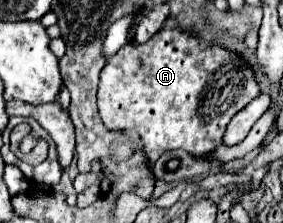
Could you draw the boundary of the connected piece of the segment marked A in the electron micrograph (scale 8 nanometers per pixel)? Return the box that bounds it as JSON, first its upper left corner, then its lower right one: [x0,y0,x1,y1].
[98,29,260,167]

